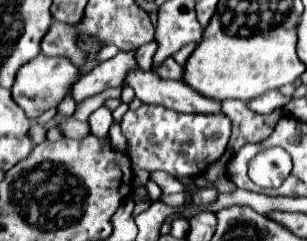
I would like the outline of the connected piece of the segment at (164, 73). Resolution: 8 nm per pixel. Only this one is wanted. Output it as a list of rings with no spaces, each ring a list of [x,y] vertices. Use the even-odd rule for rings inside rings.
[[[169,58],[169,60],[161,66],[161,70],[157,70],[157,74],[159,74],[161,78],[175,78],[175,80],[181,80],[181,78],[183,78],[183,66],[179,66],[173,58]]]

